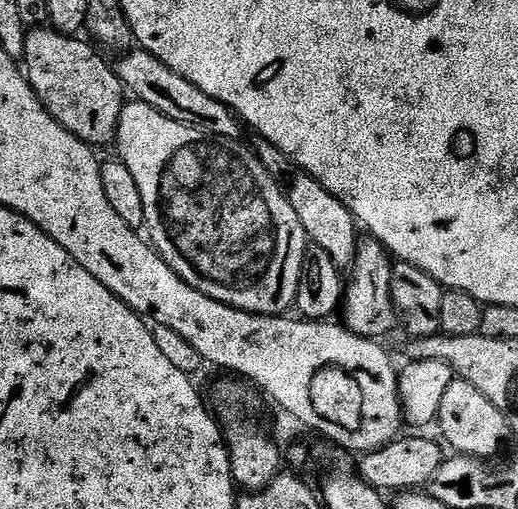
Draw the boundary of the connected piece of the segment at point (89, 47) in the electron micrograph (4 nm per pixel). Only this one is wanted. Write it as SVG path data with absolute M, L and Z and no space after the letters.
M34 27L27 32L24 43L24 72L26 80L34 88L34 93L42 100L43 107L49 111L72 135L91 147L106 145L118 136L118 124L124 104L122 80L115 66L105 61L107 58L89 40L78 35L59 33L53 27Z

